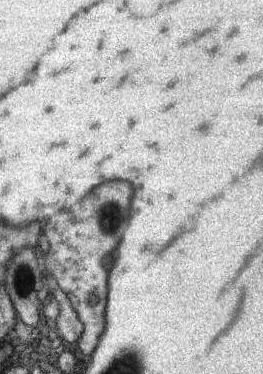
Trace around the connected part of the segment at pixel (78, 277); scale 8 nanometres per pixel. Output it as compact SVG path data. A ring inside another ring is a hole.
M106 181L106 183L98 185L94 191L90 191L86 195L84 203L80 203L80 207L72 207L72 211L60 211L60 215L54 215L52 219L48 219L48 223L44 227L44 233L50 241L50 249L48 249L48 253L41 256L43 271L56 279L58 288L66 294L80 321L84 324L84 331L75 347L80 349L82 355L88 355L88 357L95 350L106 323L105 305L107 304L106 291L108 291L109 271L104 267L104 257L112 255L112 251L120 243L120 237L122 237L122 233L126 229L126 223L128 223L130 197L132 197L132 187L128 183L124 183L124 181ZM92 295L98 299L96 303L90 301Z

